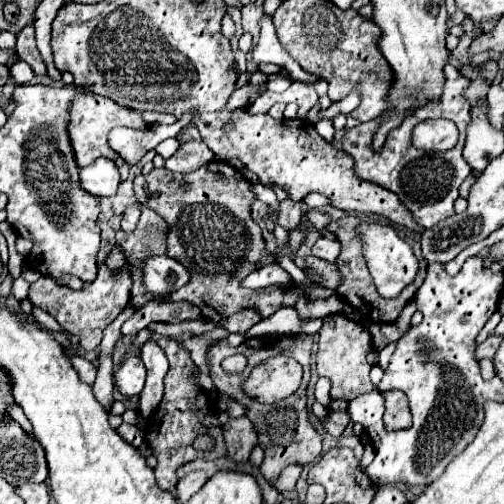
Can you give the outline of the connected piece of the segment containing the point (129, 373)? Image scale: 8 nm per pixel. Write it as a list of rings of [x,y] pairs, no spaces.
[[[129,357],[117,371],[115,383],[123,397],[135,397],[143,391],[145,385],[145,365],[139,357]]]

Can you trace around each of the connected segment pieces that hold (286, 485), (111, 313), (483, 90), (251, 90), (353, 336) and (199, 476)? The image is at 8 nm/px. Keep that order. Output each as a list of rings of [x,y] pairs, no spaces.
[[[298,464],[289,465],[275,481],[269,481],[269,485],[279,492],[288,490],[291,491],[295,488],[296,482],[303,466]]]
[[[125,255],[125,269],[113,273],[107,267],[105,261],[107,257],[103,257],[103,263],[98,269],[97,279],[89,285],[85,285],[81,291],[73,291],[67,287],[57,287],[57,283],[51,277],[41,277],[39,281],[31,283],[29,287],[29,299],[33,305],[45,309],[51,317],[57,319],[57,323],[69,331],[71,335],[79,337],[79,345],[85,351],[95,349],[101,343],[103,337],[103,329],[121,313],[121,309],[125,309],[125,305],[129,305],[131,299],[131,287],[133,287],[133,273],[131,273],[131,261]]]
[[[487,61],[481,67],[467,65],[461,69],[461,73],[471,79],[471,85],[465,89],[465,97],[469,99],[471,105],[475,105],[481,97],[487,95],[489,87],[493,85],[493,77],[497,75],[497,71],[499,71],[499,67],[495,61]]]
[[[248,84],[240,89],[235,90],[227,103],[225,109],[233,110],[251,104],[256,98],[262,95],[264,89],[262,86]]]
[[[329,315],[325,317],[325,325],[319,331],[317,343],[319,343],[317,373],[319,377],[327,377],[331,381],[331,399],[353,401],[355,397],[375,389],[369,379],[371,365],[365,359],[367,349],[371,345],[371,335],[363,325],[353,323],[343,315]]]
[[[193,471],[189,475],[185,475],[179,483],[177,483],[177,501],[185,503],[189,497],[193,497],[207,481],[207,473],[203,471]]]

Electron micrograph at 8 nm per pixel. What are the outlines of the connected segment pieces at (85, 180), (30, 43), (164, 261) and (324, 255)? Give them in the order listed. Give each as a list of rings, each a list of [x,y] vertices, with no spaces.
[[[97,159],[79,173],[81,189],[95,197],[113,197],[119,189],[119,169],[109,159]]]
[[[33,25],[25,27],[17,35],[17,55],[19,55],[19,59],[23,59],[31,65],[35,75],[45,75],[47,73],[47,65],[43,63],[39,51],[35,47],[35,29],[33,29]]]
[[[167,255],[149,257],[143,269],[143,281],[149,293],[165,297],[185,283],[189,283],[189,271],[177,261]]]
[[[319,237],[317,243],[313,245],[313,255],[319,259],[325,259],[329,263],[333,263],[337,259],[341,251],[341,243],[337,239],[327,239],[327,237]]]

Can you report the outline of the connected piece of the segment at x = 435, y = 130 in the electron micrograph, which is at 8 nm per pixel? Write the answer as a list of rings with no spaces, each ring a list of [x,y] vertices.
[[[445,119],[423,121],[413,129],[413,143],[425,151],[447,151],[457,143],[457,127]]]

